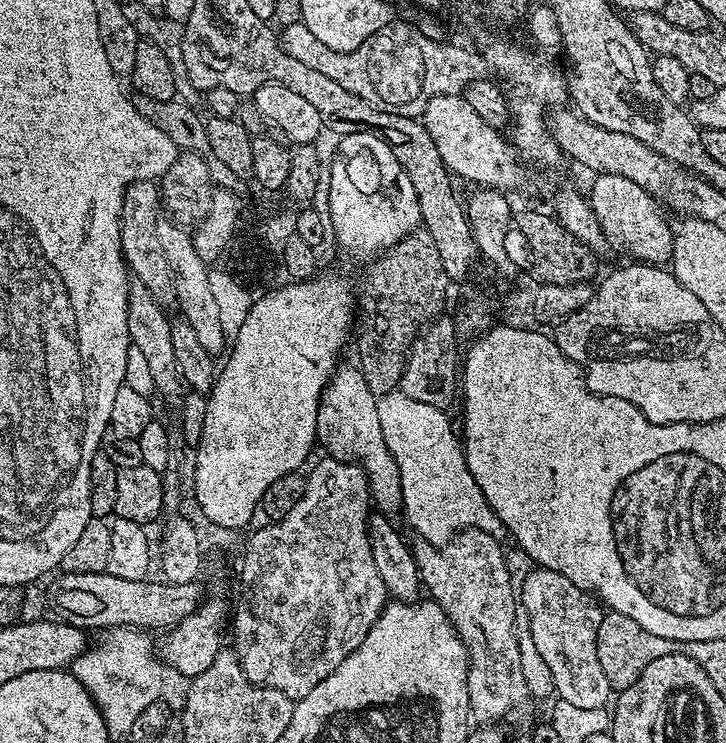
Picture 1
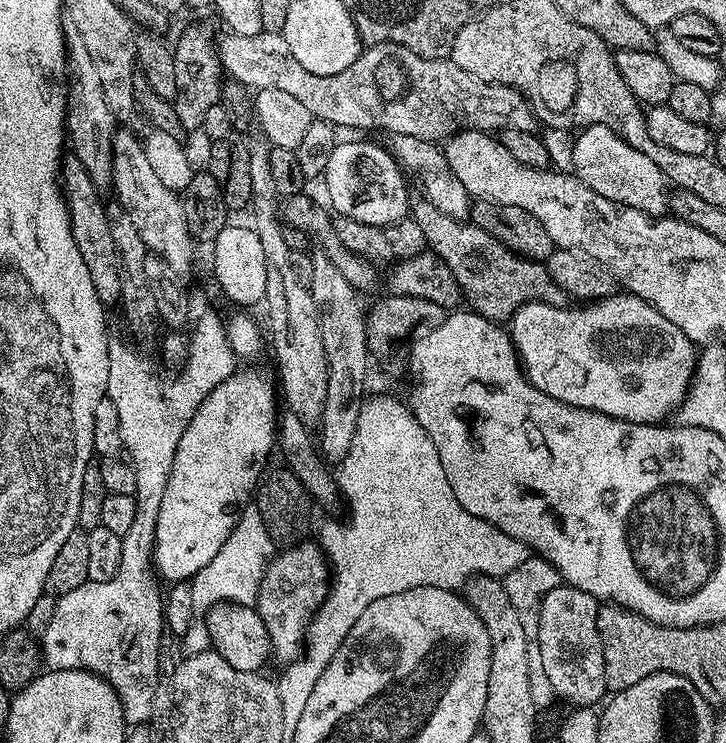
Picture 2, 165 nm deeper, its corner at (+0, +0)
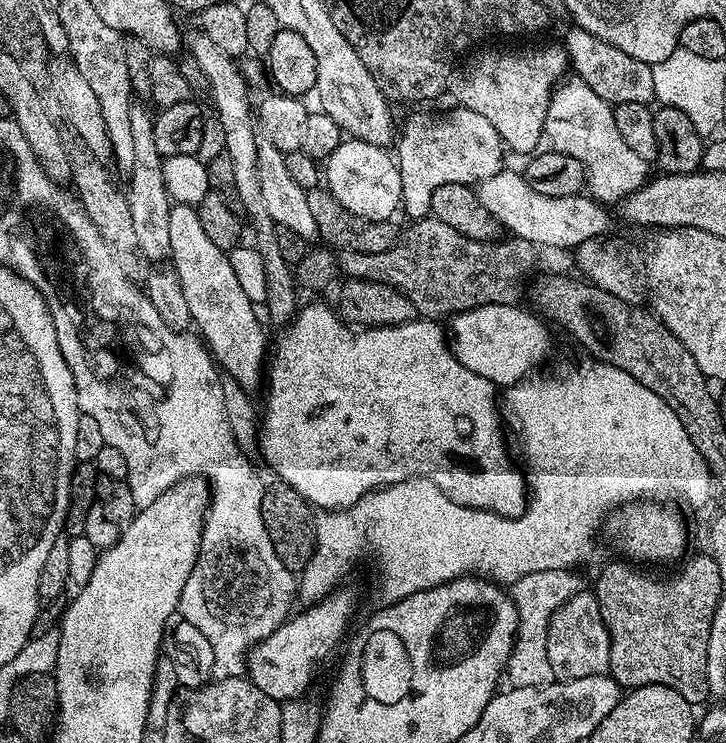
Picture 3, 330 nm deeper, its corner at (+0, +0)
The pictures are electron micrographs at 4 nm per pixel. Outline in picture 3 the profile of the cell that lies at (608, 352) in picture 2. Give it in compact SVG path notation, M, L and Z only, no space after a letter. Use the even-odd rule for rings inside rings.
M491 304L456 313L450 320L450 347L458 362L462 362L468 370L474 370L474 374L482 374L482 378L497 386L511 386L533 375L552 348L552 336L548 333L549 325L535 311L532 312L515 304Z

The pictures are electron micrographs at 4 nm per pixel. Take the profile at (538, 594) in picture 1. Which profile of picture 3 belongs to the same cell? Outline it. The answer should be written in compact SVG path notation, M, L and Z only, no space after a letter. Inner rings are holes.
M591 591L573 592L550 618L550 626L546 636L546 654L550 658L550 670L554 670L556 680L573 680L574 678L590 678L602 676L608 672L610 666L610 638L602 618L600 603L596 601Z

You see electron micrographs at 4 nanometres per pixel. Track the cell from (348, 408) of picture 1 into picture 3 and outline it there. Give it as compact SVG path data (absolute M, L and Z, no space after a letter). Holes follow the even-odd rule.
M196 34L192 40L192 56L200 67L202 75L208 79L208 88L212 91L212 100L216 103L215 119L222 122L222 130L226 130L226 146L224 150L230 154L234 162L234 186L236 187L235 199L240 199L239 207L248 211L250 219L256 223L255 247L260 253L264 269L266 270L266 282L268 283L268 298L266 309L272 315L272 320L281 326L287 325L298 311L296 304L296 292L298 293L296 277L293 265L282 258L282 250L278 250L278 238L276 237L277 225L272 215L266 210L262 202L262 186L258 182L258 120L254 115L254 104L248 101L249 81L246 79L241 65L226 50L218 50L210 38L202 34Z

